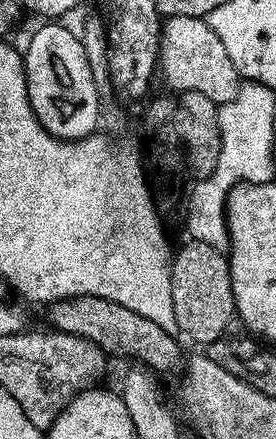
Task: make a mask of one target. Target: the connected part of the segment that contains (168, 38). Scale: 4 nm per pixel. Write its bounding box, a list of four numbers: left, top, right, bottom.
[157,16,241,104]

